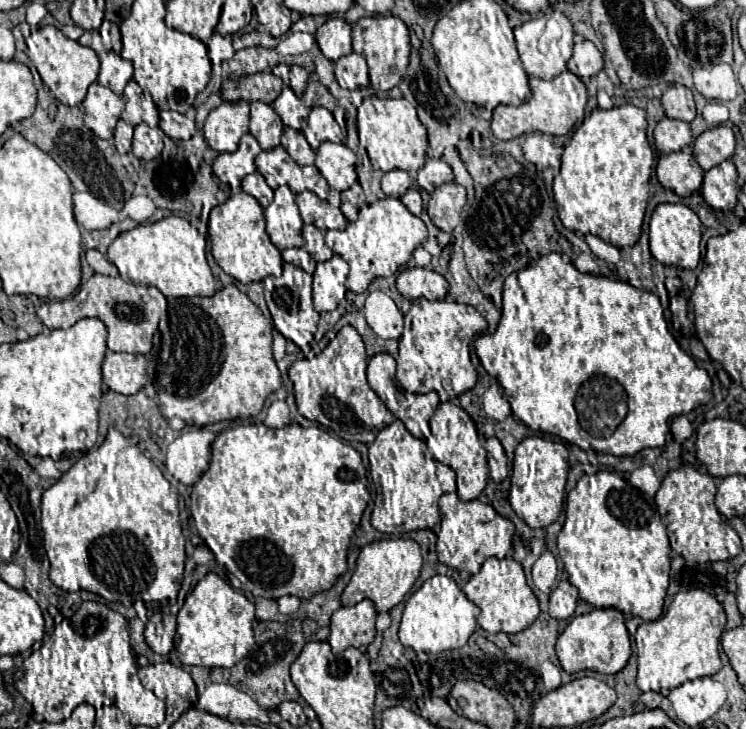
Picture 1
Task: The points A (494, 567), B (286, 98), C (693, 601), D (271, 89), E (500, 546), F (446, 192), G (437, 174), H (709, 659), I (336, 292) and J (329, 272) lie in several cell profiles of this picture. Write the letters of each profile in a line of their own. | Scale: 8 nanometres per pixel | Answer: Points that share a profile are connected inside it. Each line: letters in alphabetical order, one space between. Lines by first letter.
A
B
C H
D
E
F
G
I J

